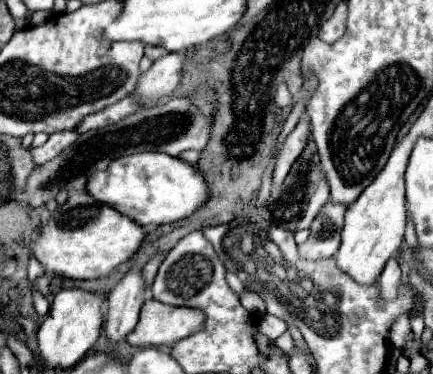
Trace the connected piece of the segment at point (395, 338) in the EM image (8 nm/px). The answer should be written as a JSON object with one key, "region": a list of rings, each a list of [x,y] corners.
{"region":[[[407,315],[398,317],[390,329],[390,343],[392,346],[395,348],[404,349],[405,339],[411,331],[412,328],[409,317]]]}

